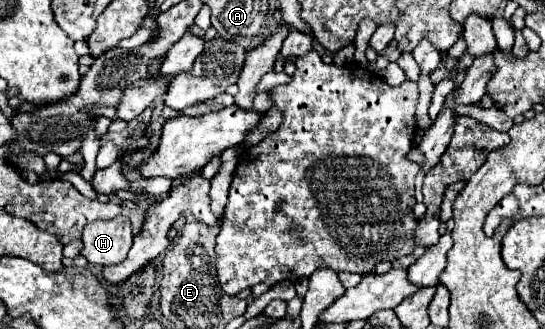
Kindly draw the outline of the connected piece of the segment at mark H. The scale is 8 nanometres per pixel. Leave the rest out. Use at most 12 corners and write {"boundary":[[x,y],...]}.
{"boundary":[[127,216],[83,230],[89,264],[119,264],[133,244]]}

